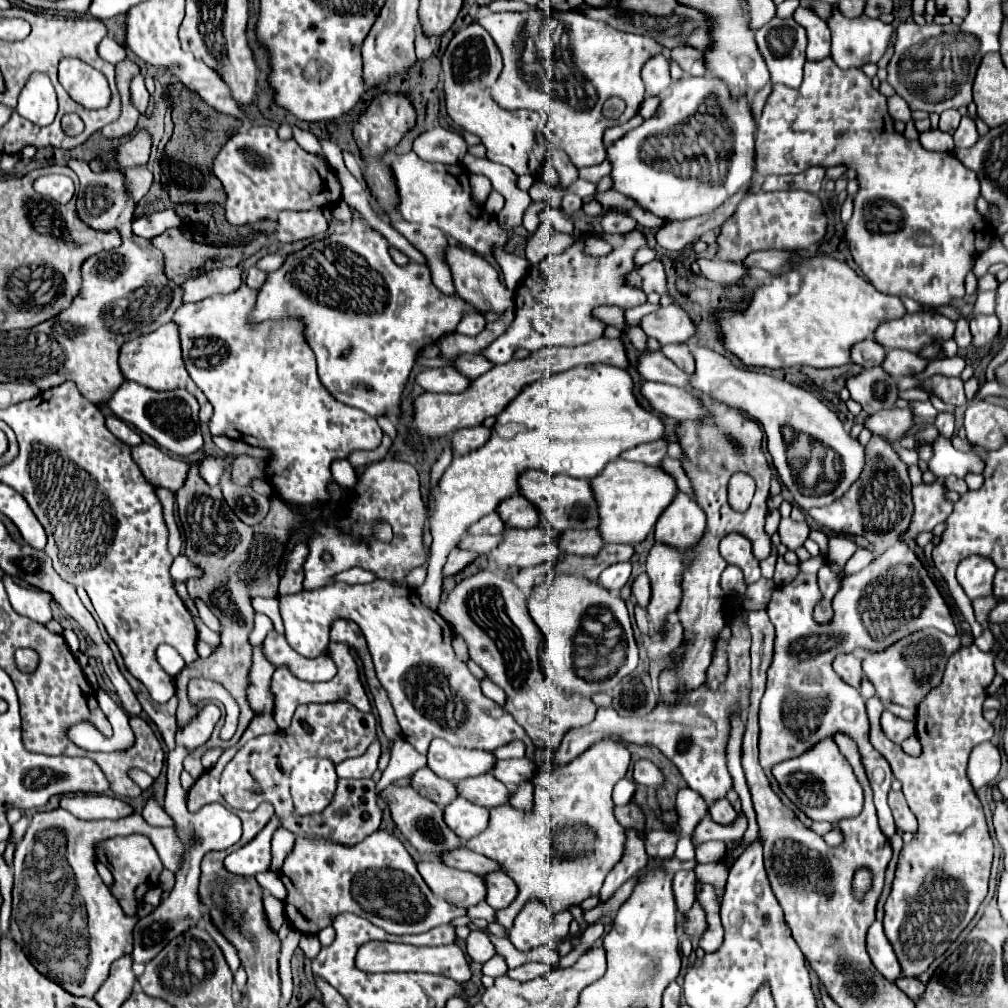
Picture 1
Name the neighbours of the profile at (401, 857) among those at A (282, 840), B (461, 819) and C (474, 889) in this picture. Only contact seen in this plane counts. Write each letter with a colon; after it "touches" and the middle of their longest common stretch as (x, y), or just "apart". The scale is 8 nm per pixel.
A: touches (288, 854)
B: apart
C: touches (434, 893)

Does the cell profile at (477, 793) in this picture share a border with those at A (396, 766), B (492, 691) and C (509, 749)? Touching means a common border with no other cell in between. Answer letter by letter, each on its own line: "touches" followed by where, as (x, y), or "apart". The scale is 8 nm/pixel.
A: apart
B: apart
C: apart

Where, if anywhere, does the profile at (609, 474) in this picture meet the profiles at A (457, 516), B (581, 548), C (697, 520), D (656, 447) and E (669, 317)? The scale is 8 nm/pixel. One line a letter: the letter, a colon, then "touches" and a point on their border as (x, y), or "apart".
A: touches (604, 467)
B: touches (601, 535)
C: touches (664, 510)
D: touches (640, 461)
E: apart

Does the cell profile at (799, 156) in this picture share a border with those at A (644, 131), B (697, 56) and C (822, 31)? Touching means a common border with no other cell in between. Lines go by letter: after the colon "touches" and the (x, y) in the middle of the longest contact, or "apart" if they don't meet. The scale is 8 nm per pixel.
A: touches (755, 147)
B: apart
C: touches (817, 59)

